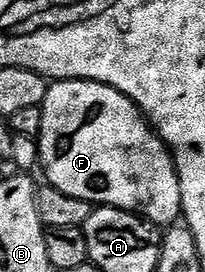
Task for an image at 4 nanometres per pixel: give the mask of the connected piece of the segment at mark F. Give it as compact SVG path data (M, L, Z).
M57 80L48 87L43 103L43 117L41 118L41 130L37 137L39 143L39 164L41 171L47 175L46 183L52 188L61 190L61 194L69 194L69 198L81 198L92 206L106 206L120 208L123 212L133 212L136 216L142 216L156 226L171 226L182 217L183 202L181 182L175 169L175 157L163 143L163 139L155 133L154 128L147 123L147 117L136 104L125 94L121 94L116 88L110 88L107 84L98 84L92 80Z

